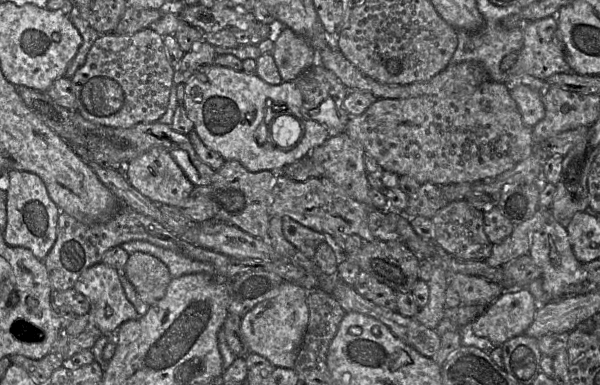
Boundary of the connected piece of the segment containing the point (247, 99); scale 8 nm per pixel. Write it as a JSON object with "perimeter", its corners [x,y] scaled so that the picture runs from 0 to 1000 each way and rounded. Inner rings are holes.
{"perimeter":[[[353,164],[345,187],[328,190],[317,200],[307,221],[307,262],[303,275],[310,283],[313,304],[323,322],[323,340],[335,366],[352,390],[365,397],[377,416],[393,416],[417,447],[455,444],[468,447],[475,434],[488,426],[517,400],[517,395],[538,374],[547,353],[543,330],[520,312],[503,306],[502,275],[505,252],[490,213],[472,210],[463,221],[453,221],[438,210],[427,192],[413,192],[407,184],[393,184],[387,177]],[[457,273],[472,273],[478,296],[497,309],[502,348],[487,379],[465,382],[450,371],[428,366],[427,338],[442,314],[447,278],[450,278],[455,306],[462,299],[455,286]]]}

